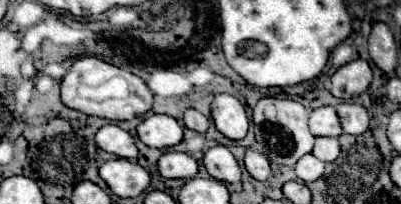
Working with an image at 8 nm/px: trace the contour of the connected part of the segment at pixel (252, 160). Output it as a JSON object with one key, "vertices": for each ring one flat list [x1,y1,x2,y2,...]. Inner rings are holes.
{"vertices":[[248,150,244,156,244,164,246,164,246,170,250,172,252,178,256,178,256,180,270,178,270,162,264,154,260,154,256,150]]}

